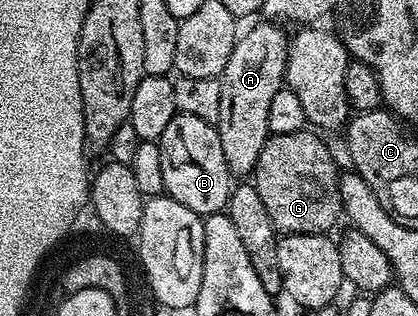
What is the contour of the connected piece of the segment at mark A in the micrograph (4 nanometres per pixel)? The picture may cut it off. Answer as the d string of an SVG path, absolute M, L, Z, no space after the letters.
M260 20L253 30L245 34L243 31L242 36L237 37L234 52L230 52L230 60L226 60L222 75L222 112L214 125L220 131L222 149L232 176L251 175L255 171L258 152L262 152L262 144L268 139L270 103L274 100L274 92L285 85L290 38L287 33L284 35L283 29L283 25Z

